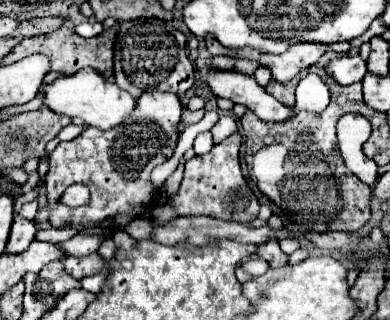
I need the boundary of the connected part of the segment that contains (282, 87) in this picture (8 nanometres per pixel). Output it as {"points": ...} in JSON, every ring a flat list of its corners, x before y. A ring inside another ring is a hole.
{"points":[[300,74,294,80,290,80,288,84,280,84,276,80,270,80,266,92,272,94,274,98,278,98,280,102,286,102,286,106,294,106,294,88,296,88,298,80,300,80]]}

